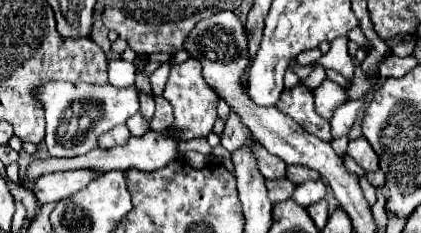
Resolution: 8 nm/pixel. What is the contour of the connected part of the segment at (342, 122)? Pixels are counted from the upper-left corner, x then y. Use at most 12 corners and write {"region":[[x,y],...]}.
{"region":[[348,101],[332,115],[332,139],[348,135],[362,101]]}

